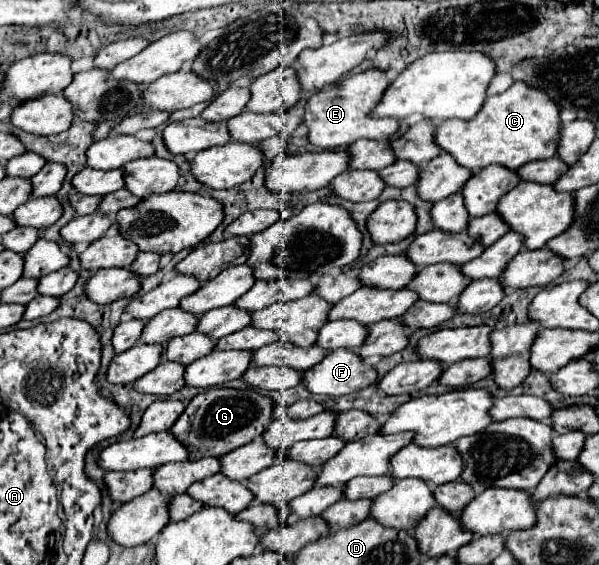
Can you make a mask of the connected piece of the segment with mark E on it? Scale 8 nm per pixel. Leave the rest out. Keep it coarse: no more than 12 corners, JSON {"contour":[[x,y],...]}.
{"contour":[[381,69],[315,93],[303,123],[309,143],[343,149],[389,139],[393,117],[369,113],[391,79]]}

